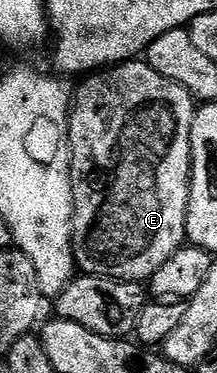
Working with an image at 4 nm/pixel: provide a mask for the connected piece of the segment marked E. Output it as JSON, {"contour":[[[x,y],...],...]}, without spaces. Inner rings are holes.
{"contour":[[[140,58],[125,60],[123,64],[113,64],[103,70],[97,70],[87,78],[81,79],[79,84],[80,89],[77,92],[75,89],[72,96],[72,110],[68,113],[68,147],[72,149],[72,253],[76,259],[77,269],[86,276],[105,276],[111,280],[126,280],[129,282],[151,281],[153,274],[158,270],[158,266],[162,266],[162,262],[166,262],[177,250],[185,247],[186,244],[186,214],[188,213],[190,182],[192,181],[192,143],[190,142],[190,134],[194,126],[194,118],[196,117],[197,101],[186,89],[178,86],[178,82],[170,82],[170,78],[162,78],[162,74],[158,74],[158,70],[154,70]]]}

